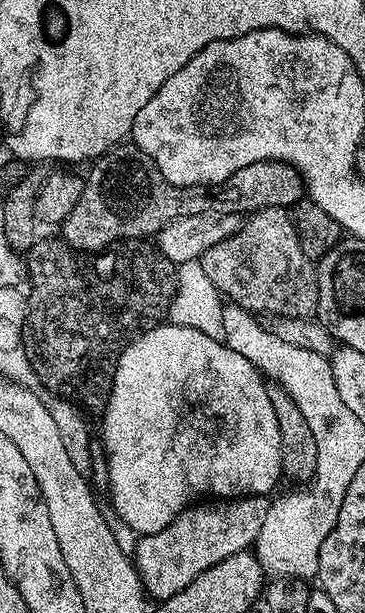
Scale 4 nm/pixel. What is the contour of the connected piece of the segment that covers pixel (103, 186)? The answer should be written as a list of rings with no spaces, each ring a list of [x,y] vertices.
[[[120,144],[107,151],[106,154],[94,159],[92,168],[85,174],[81,200],[73,212],[62,224],[61,238],[72,250],[76,252],[103,252],[106,246],[119,242],[122,238],[147,238],[158,235],[160,228],[167,223],[193,216],[194,214],[230,214],[236,209],[235,194],[243,202],[248,202],[251,208],[262,208],[265,206],[282,206],[284,208],[294,207],[305,194],[303,177],[299,175],[294,166],[287,162],[258,162],[241,168],[229,180],[231,190],[227,188],[208,188],[205,186],[174,186],[166,182],[159,175],[159,169],[152,164],[151,159],[134,144]]]

